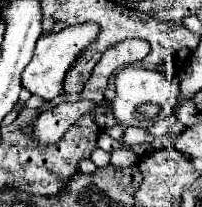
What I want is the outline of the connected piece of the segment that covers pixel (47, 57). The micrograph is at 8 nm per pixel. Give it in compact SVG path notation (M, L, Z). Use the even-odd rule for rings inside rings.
M77 24L77 26L65 28L57 34L41 36L37 40L35 54L33 54L31 62L25 66L25 70L21 74L21 86L27 88L33 96L39 96L47 102L53 100L55 96L63 94L63 78L65 78L67 68L75 62L75 56L79 56L79 52L85 48L85 44L93 42L97 32L99 32L97 24Z

